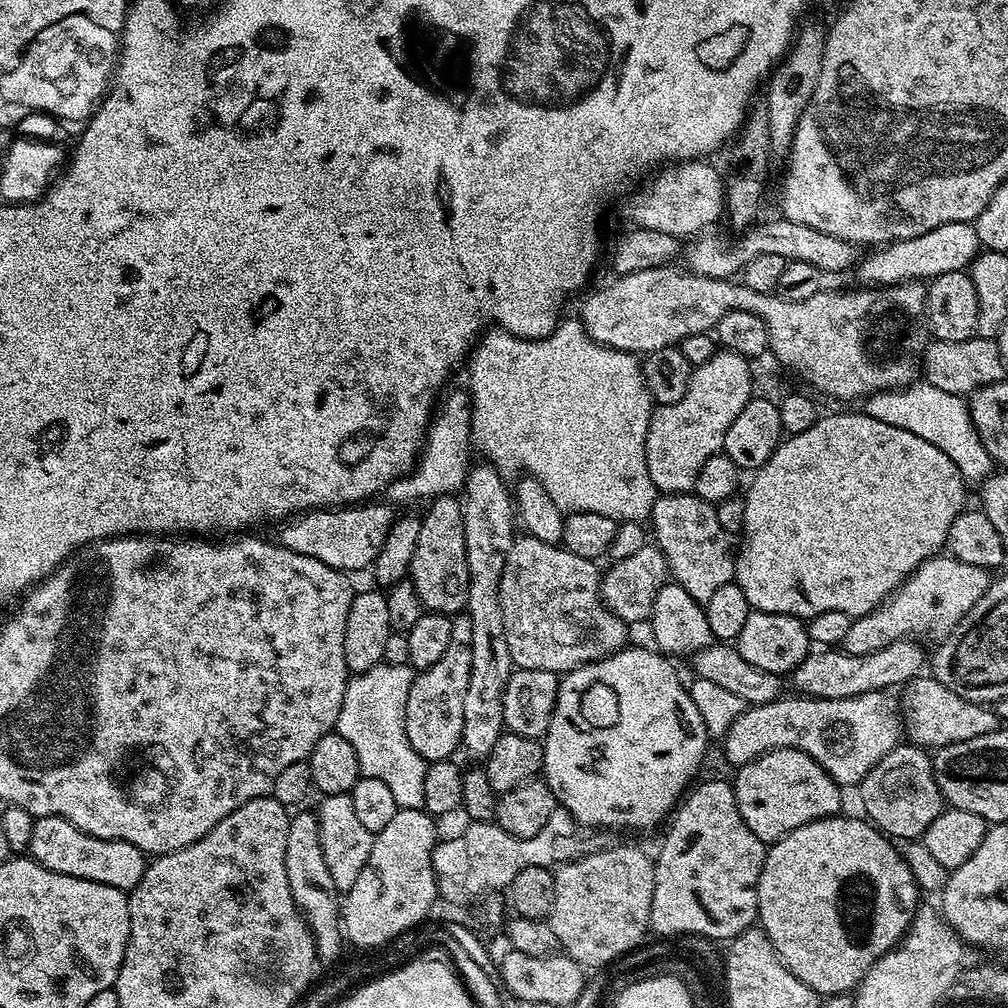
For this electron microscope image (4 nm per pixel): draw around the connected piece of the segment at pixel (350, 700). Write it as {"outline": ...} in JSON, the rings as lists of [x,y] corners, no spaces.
{"outline":[[[381,663],[365,672],[355,673],[346,686],[335,727],[335,731],[354,746],[361,777],[369,776],[386,783],[399,809],[423,808],[422,782],[429,765],[429,761],[423,760],[418,750],[410,746],[410,738],[406,738],[404,707],[413,679],[414,672],[408,664],[390,666]]]}

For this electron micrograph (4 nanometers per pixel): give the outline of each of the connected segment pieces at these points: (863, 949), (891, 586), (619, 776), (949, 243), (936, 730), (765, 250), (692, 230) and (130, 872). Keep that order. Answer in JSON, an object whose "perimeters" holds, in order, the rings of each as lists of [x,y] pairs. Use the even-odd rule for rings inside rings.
{"perimeters":[[[[844,815],[828,816],[824,820],[798,826],[798,830],[775,841],[767,849],[756,887],[759,927],[768,935],[785,966],[799,980],[806,982],[806,986],[819,992],[821,997],[836,996],[840,992],[851,993],[870,966],[874,966],[882,954],[895,948],[896,943],[908,933],[914,914],[922,904],[921,889],[915,886],[909,887],[904,904],[900,904],[896,897],[900,892],[899,886],[892,884],[888,888],[888,879],[895,868],[905,878],[912,875],[908,861],[901,858],[901,849],[867,819],[855,820]]],[[[859,411],[852,412],[849,416],[824,416],[817,419],[810,430],[806,430],[797,436],[788,436],[783,442],[776,445],[770,459],[761,467],[755,469],[752,485],[748,488],[748,496],[743,497],[746,506],[746,518],[744,519],[744,531],[742,539],[744,545],[739,545],[735,553],[736,575],[734,582],[738,585],[742,593],[746,594],[751,607],[758,612],[777,612],[787,616],[798,616],[807,618],[817,616],[826,610],[842,610],[852,617],[865,616],[872,612],[879,604],[884,603],[920,564],[932,559],[944,548],[946,534],[950,530],[950,522],[958,518],[958,514],[965,511],[964,488],[966,482],[938,450],[938,446],[930,446],[926,438],[918,438],[918,434],[910,434],[910,430],[890,426],[886,422],[878,422],[878,418],[870,418]]],[[[625,646],[619,652],[610,654],[601,660],[582,664],[572,672],[563,673],[558,698],[554,706],[554,714],[550,718],[550,726],[542,741],[544,746],[544,766],[542,779],[550,786],[557,805],[566,809],[575,818],[577,825],[588,828],[652,828],[656,820],[677,807],[678,801],[685,795],[686,789],[693,783],[692,775],[700,768],[704,760],[704,751],[708,748],[710,735],[703,721],[702,714],[691,700],[691,694],[686,684],[680,681],[676,668],[667,655],[648,648],[632,648]]],[[[971,223],[943,224],[918,238],[897,240],[887,246],[877,247],[870,256],[859,261],[854,275],[864,286],[899,284],[906,280],[931,281],[933,276],[967,269],[981,251],[980,239]]],[[[921,674],[915,680],[903,685],[902,696],[902,728],[911,743],[925,749],[945,748],[954,742],[966,742],[966,738],[978,738],[982,734],[990,734],[1001,727],[991,707],[975,704],[942,686],[931,674]]],[[[777,218],[768,220],[765,224],[757,223],[739,237],[737,244],[728,244],[724,236],[719,236],[716,230],[708,230],[697,235],[691,241],[688,248],[687,267],[700,276],[710,278],[732,278],[743,269],[758,254],[778,254],[785,262],[797,260],[798,262],[810,262],[810,266],[818,266],[825,274],[832,272],[844,272],[855,269],[861,259],[862,252],[857,245],[846,242],[842,238],[834,238],[834,234],[822,234],[822,230],[813,230],[810,226],[802,226],[802,222],[794,222]]],[[[701,158],[661,167],[647,181],[649,184],[645,188],[633,194],[628,204],[628,216],[633,220],[631,223],[638,228],[658,230],[679,238],[692,238],[711,229],[715,225],[712,223],[725,215],[725,177],[708,163],[712,162]]],[[[42,816],[36,819],[34,834],[30,834],[28,852],[31,859],[46,866],[46,870],[70,874],[74,878],[86,878],[90,882],[102,882],[106,886],[125,890],[138,886],[146,867],[146,853],[138,850],[138,846],[121,840],[103,840],[91,836],[78,830],[61,816]]]]}

